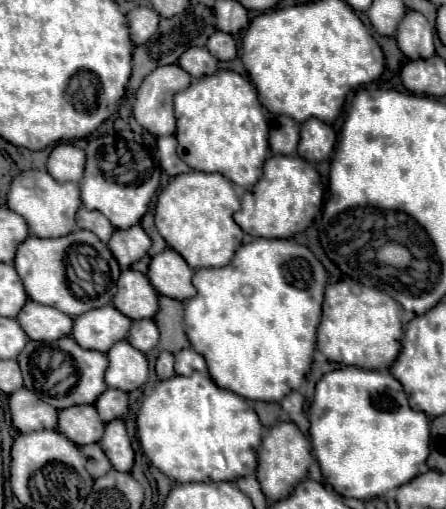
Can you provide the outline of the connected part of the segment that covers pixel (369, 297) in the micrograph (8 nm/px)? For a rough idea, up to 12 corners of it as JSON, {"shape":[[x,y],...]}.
{"shape":[[342,279],[326,287],[318,349],[328,361],[388,369],[398,303]]}

